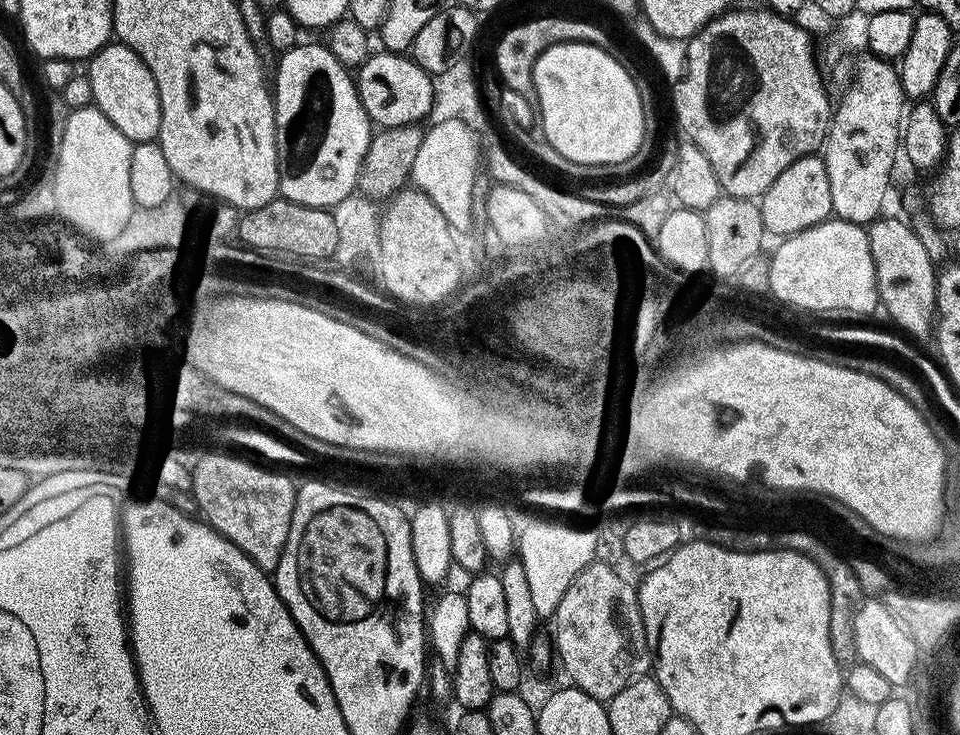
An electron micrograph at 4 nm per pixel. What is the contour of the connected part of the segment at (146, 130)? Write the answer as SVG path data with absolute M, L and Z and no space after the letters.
M110 42L87 61L86 67L90 87L94 90L92 104L106 114L106 118L110 118L110 122L114 122L114 126L118 126L133 144L156 140L160 135L162 106L154 74L150 74L146 62L142 62L142 58L126 45Z

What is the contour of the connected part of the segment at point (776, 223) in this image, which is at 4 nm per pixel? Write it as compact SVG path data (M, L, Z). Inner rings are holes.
M820 154L798 158L778 178L774 178L774 186L759 197L760 213L765 233L776 235L776 238L787 238L807 228L818 226L833 215L830 179L824 165L824 157Z

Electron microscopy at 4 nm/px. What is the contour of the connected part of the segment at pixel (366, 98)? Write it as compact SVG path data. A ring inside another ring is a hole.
M387 50L379 51L373 51L368 55L358 65L358 71L354 76L356 93L360 95L360 101L368 119L380 128L393 128L407 124L419 125L427 121L431 114L432 103L435 102L433 77L407 55Z

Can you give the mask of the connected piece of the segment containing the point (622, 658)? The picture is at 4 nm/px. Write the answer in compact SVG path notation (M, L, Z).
M594 562L570 582L570 590L562 594L562 602L558 602L558 610L554 617L556 623L556 638L554 637L554 652L564 663L573 685L582 689L601 702L607 702L618 694L631 680L637 680L649 675L654 668L654 654L648 648L646 630L642 622L640 609L640 594L635 583L631 584L624 576L619 576L608 564Z

